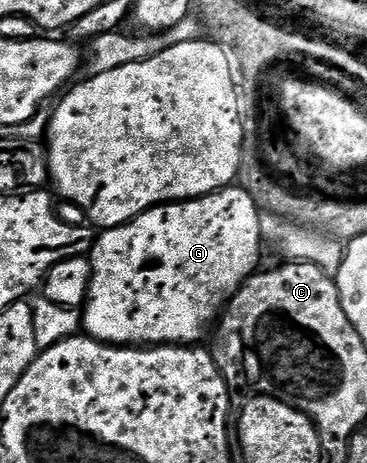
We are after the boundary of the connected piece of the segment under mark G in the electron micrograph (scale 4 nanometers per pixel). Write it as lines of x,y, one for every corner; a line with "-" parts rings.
229,186
212,192
209,196
198,196
195,200
181,200
171,204
160,204
157,208
146,210
140,216
135,216
129,224
123,224
117,228
105,228
96,237
96,243
92,245
90,263
92,265
92,277
88,283
88,299
82,309
82,328
87,335
103,344
119,344
121,346
163,346
175,344
177,346
196,346
201,343
204,335
209,335
210,329
217,323
218,317
227,308
232,295
248,281
261,267
260,234
261,211
256,207
254,198
244,188

